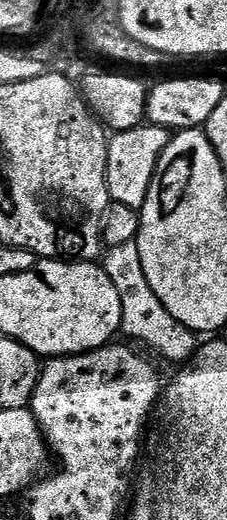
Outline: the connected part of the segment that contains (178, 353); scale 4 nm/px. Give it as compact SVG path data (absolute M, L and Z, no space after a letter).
M136 240L110 246L101 264L121 300L122 334L149 345L171 363L181 365L189 361L197 348L196 334L179 324L153 293L143 273Z

